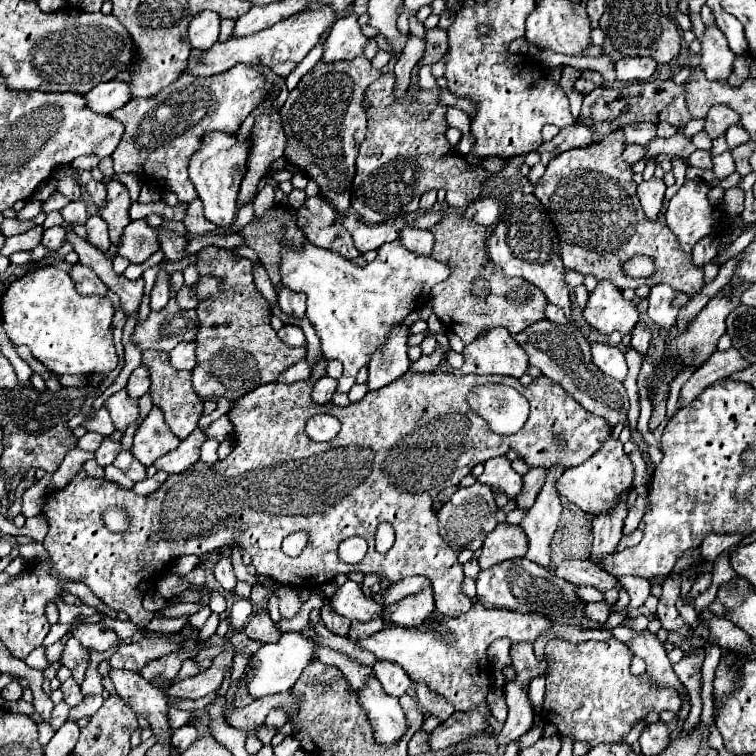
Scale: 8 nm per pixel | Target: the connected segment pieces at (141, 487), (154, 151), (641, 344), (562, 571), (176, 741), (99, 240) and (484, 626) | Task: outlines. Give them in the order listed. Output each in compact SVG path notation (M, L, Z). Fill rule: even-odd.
M157 472L155 476L151 476L151 478L143 480L143 482L137 482L137 484L133 486L133 492L135 492L135 494L141 494L141 496L149 496L151 492L155 492L155 490L167 480L167 476L169 476L169 474L165 474L165 472Z
M239 64L223 74L217 76L193 76L193 74L181 74L179 80L175 80L173 84L169 84L165 90L161 90L159 94L155 94L153 98L133 98L131 102L127 102L127 106L123 106L121 110L115 110L111 116L119 122L123 122L125 126L125 134L117 146L117 150L113 152L113 164L115 164L115 172L131 172L137 176L145 176L145 178L163 178L165 186L169 190L173 190L177 194L179 200L195 200L197 192L195 186L189 182L189 174L187 174L187 164L191 154L199 148L201 138L211 132L211 130L221 130L221 132L229 132L235 134L235 130L239 130L239 126L245 122L245 118L251 114L251 110L257 108L257 104L265 98L265 94L273 94L275 84L267 82L267 78L263 76L259 66L245 66Z
M637 322L633 334L631 334L631 348L635 348L639 354L645 354L651 340L651 328L645 322Z
M565 560L555 570L555 574L577 586L595 586L601 592L611 588L611 576L591 560Z
M185 724L185 726L177 728L177 730L173 732L173 736L171 736L171 742L173 742L173 746L175 746L179 752L185 752L195 740L197 740L197 730L195 730L195 726L191 726L191 724Z
M91 216L87 222L85 222L85 228L87 228L87 242L95 248L99 248L101 252L107 252L109 250L109 234L107 234L107 226L105 226L105 220L101 216Z
M477 602L469 612L455 618L433 612L417 628L385 626L381 632L359 640L359 644L371 650L377 660L401 664L413 682L425 682L433 692L451 702L457 712L467 712L485 700L492 686L487 660L487 648L491 642L497 638L509 638L511 642L533 642L549 626L551 620L541 614L487 610Z

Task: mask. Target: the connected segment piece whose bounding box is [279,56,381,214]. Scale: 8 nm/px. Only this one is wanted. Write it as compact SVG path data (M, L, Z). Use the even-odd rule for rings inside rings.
M357 56L353 62L317 62L313 70L301 78L297 88L289 92L279 112L287 136L285 158L307 178L317 182L321 194L339 214L345 214L349 208L349 184L355 176L355 158L367 132L365 108L361 102L367 86L375 82L379 74L381 72L375 70L365 56Z

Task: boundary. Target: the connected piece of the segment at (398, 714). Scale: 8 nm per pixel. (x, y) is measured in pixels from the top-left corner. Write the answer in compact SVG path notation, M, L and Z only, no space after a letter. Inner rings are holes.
M375 676L367 678L365 686L357 690L357 700L367 712L377 742L395 744L405 734L405 714L399 706L399 698L385 694Z

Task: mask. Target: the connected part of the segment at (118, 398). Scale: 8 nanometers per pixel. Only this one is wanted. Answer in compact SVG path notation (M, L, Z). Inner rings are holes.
M119 390L113 396L109 396L103 406L109 410L117 430L125 430L139 416L139 400L131 398L127 390Z

